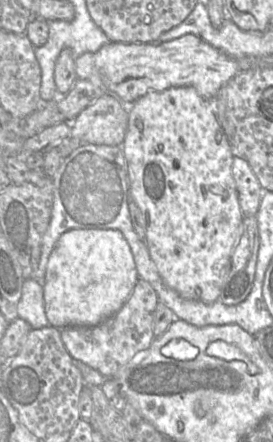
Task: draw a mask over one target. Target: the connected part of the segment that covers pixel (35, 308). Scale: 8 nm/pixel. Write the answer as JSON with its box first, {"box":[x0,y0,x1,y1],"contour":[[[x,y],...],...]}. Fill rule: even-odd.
{"box":[17,278,49,329],"contour":[[[34,278],[24,281],[22,295],[17,308],[18,318],[25,320],[32,329],[49,325],[45,313],[43,285]]]}

